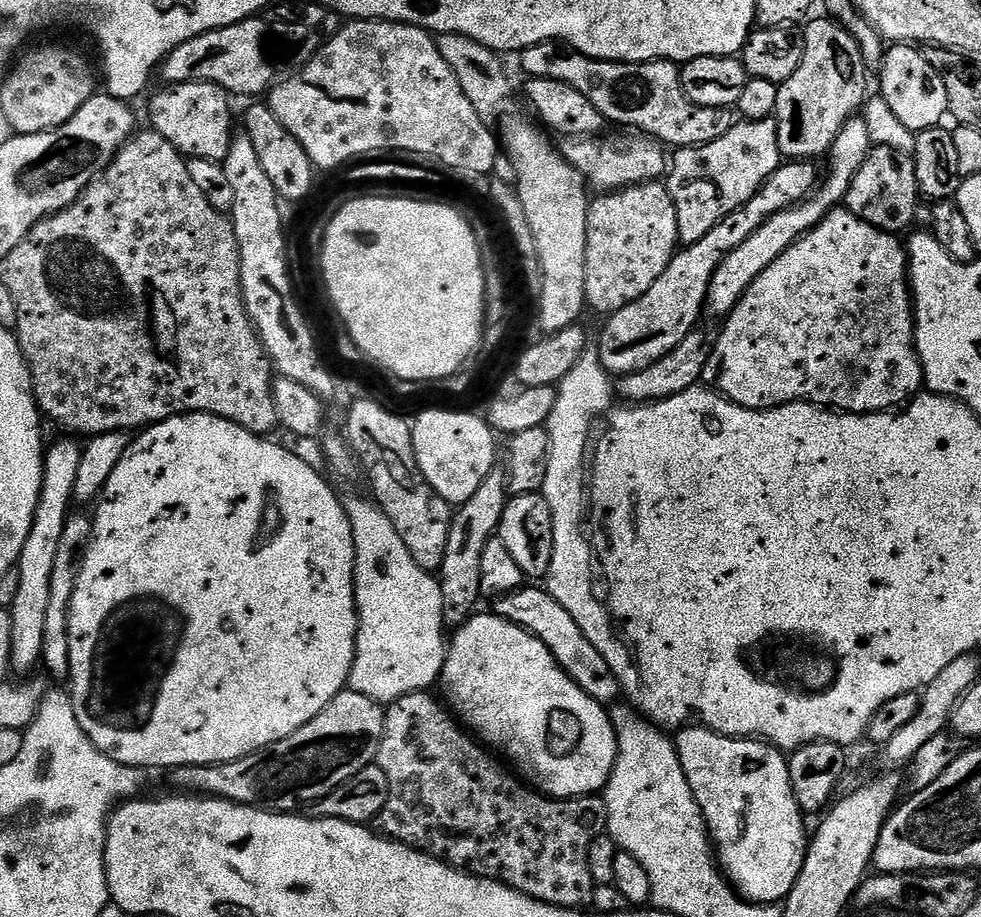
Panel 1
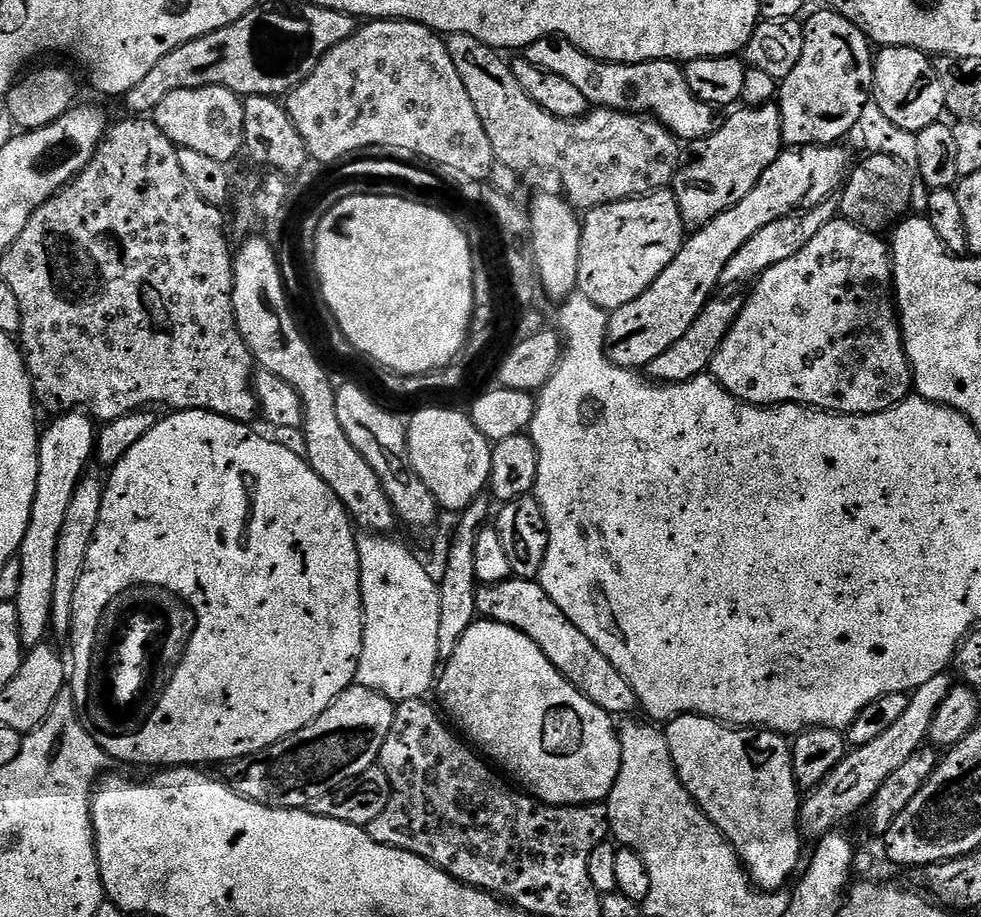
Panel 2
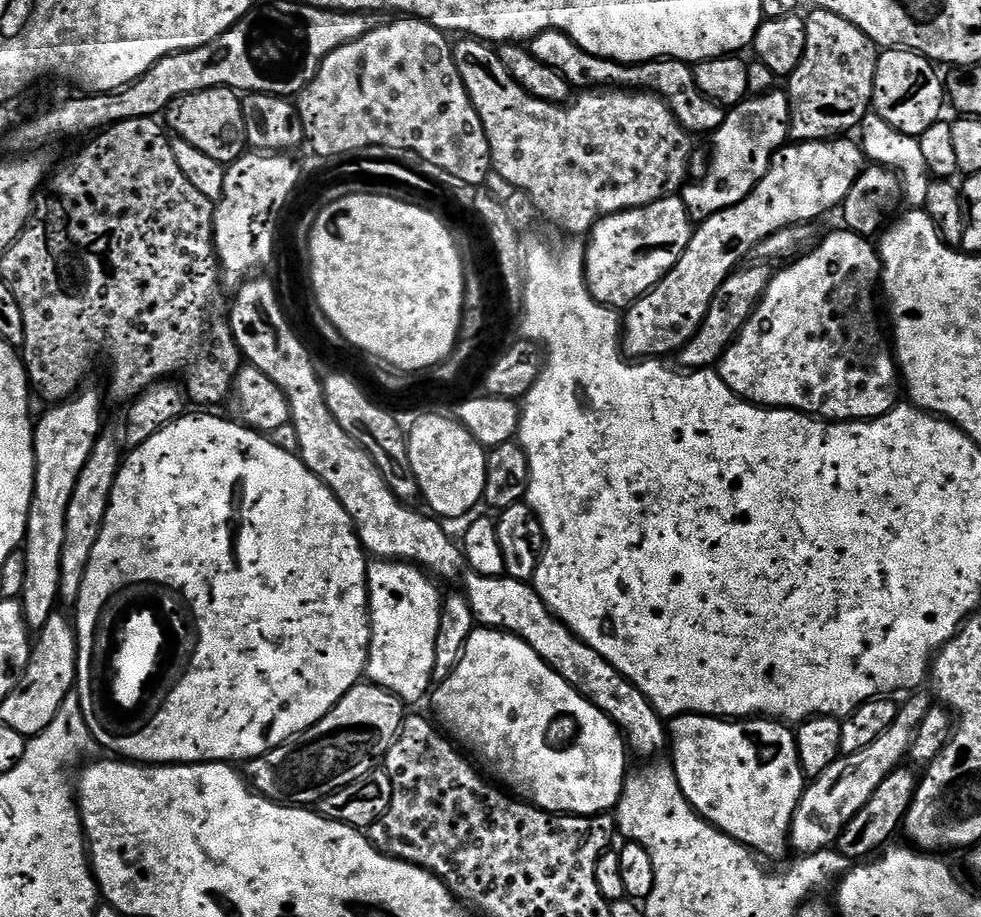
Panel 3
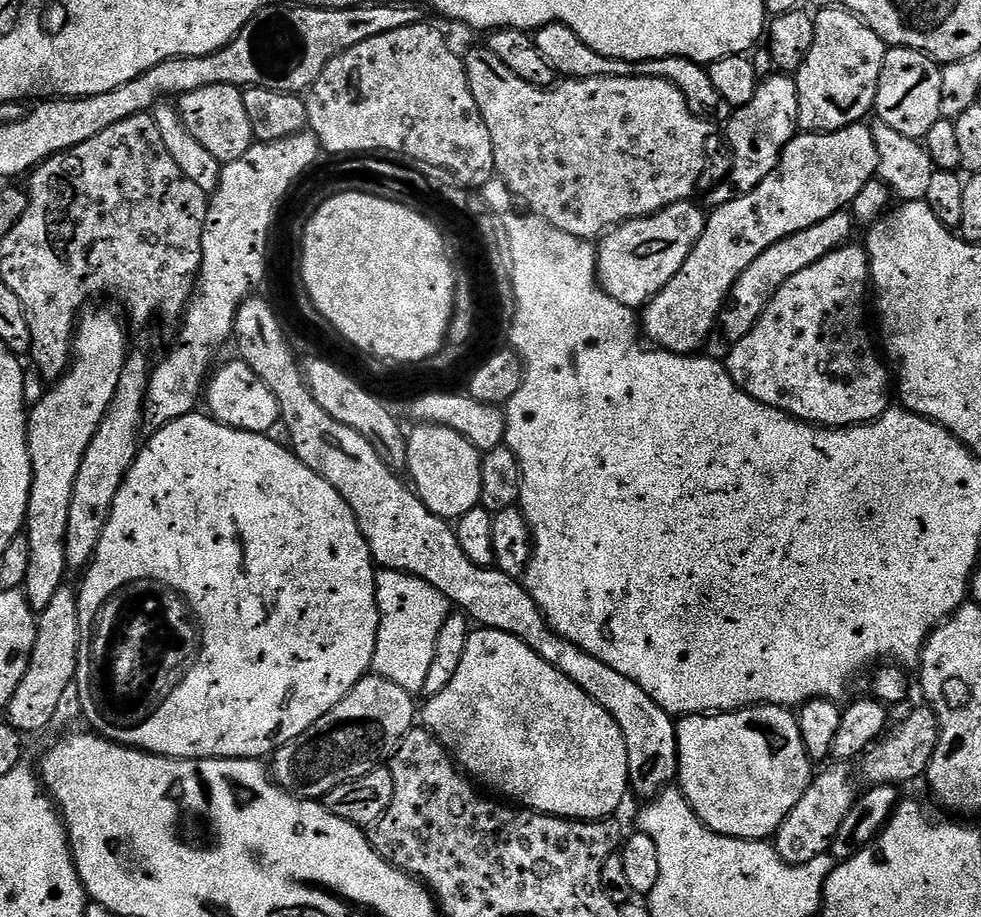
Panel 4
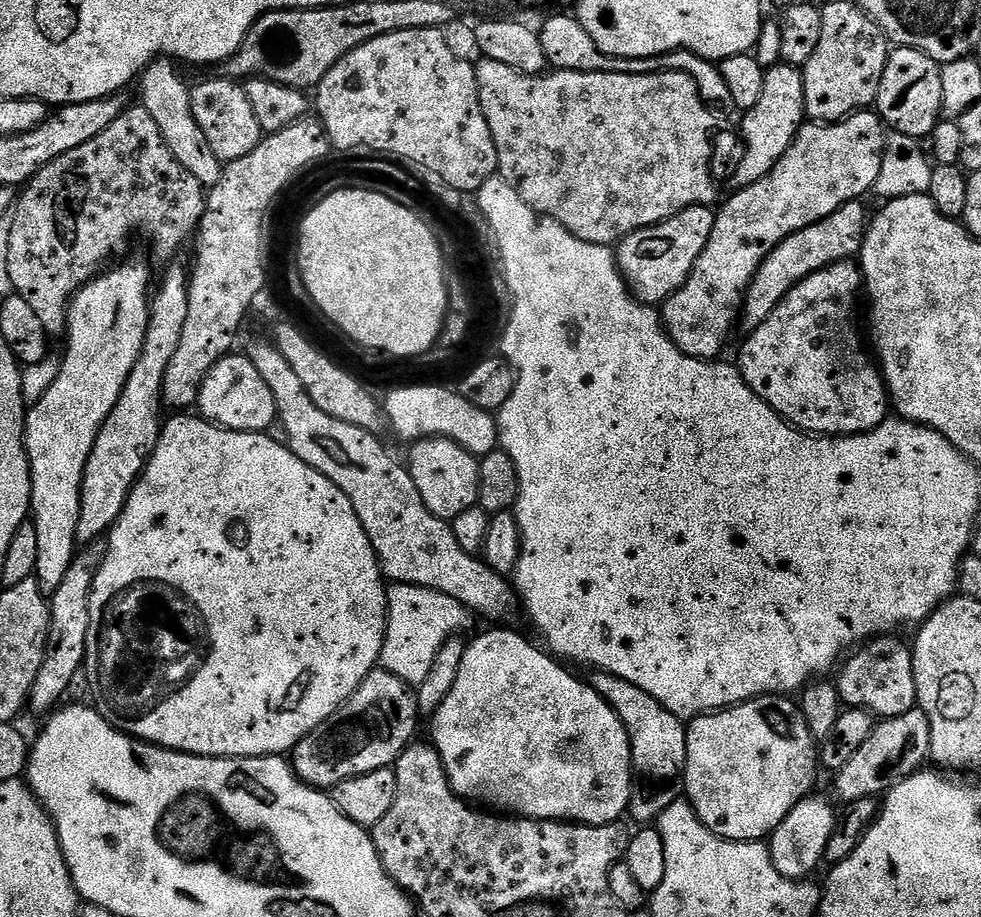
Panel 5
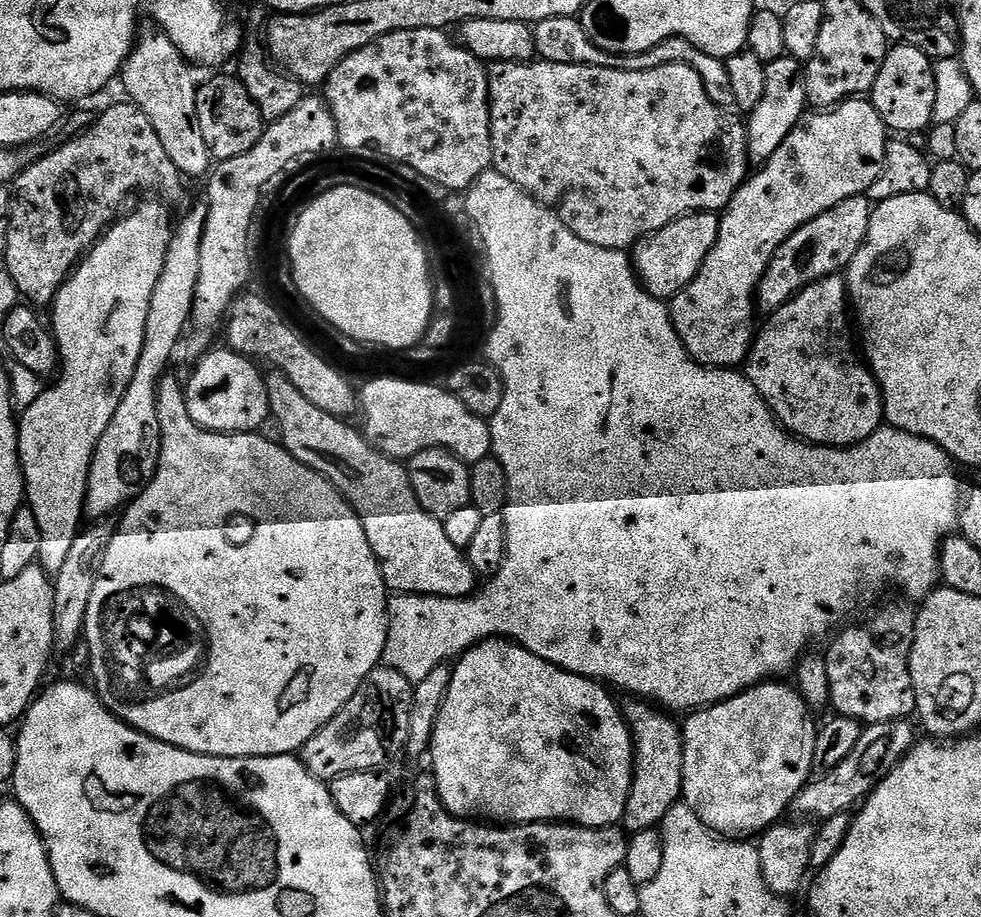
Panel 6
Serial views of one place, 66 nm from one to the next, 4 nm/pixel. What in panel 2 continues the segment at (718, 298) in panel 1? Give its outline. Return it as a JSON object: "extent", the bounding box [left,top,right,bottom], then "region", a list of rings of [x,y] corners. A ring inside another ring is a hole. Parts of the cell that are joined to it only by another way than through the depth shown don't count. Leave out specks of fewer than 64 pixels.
{"extent":[720,198,840,286],"region":[[[824,198],[819,202],[821,204],[814,205],[809,212],[801,211],[778,222],[770,222],[770,226],[762,226],[762,230],[758,230],[758,234],[754,234],[754,238],[750,238],[750,242],[745,242],[742,250],[738,250],[738,254],[734,254],[734,258],[726,262],[726,270],[722,270],[720,284],[726,286],[746,283],[747,285],[755,281],[756,277],[762,275],[770,266],[778,266],[778,262],[786,262],[786,258],[794,258],[794,254],[798,254],[798,250],[802,250],[802,246],[806,246],[806,242],[810,242],[810,238],[814,238],[814,234],[818,234],[822,226],[837,219],[840,211],[839,199]]]}

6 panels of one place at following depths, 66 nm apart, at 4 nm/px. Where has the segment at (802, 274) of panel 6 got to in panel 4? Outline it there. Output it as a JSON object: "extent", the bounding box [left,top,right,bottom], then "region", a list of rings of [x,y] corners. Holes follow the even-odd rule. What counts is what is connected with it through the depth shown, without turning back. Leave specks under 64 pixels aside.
{"extent":[707,210,854,361],"region":[[[841,210],[830,214],[830,218],[822,218],[822,222],[806,230],[798,230],[790,234],[785,240],[780,240],[774,246],[770,246],[770,250],[762,250],[762,254],[758,254],[758,258],[754,258],[754,262],[746,266],[738,282],[734,282],[728,301],[724,303],[724,308],[720,311],[718,331],[708,337],[707,359],[727,361],[729,348],[733,344],[742,342],[742,338],[746,338],[746,334],[754,330],[758,318],[762,318],[766,306],[770,306],[774,294],[778,294],[778,290],[782,290],[782,286],[790,282],[794,274],[806,270],[806,266],[814,266],[814,262],[818,262],[820,258],[826,258],[826,254],[849,243],[853,239],[852,228],[854,229],[854,221],[851,211]]]}

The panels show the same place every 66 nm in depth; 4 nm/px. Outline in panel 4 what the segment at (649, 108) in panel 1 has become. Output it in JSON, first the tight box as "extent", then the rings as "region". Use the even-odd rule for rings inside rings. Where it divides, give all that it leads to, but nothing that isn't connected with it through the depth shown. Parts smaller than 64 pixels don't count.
{"extent":[534,24,734,126],"region":[[[547,24],[545,28],[535,29],[534,39],[542,58],[546,58],[546,62],[550,62],[550,66],[561,77],[585,80],[599,76],[657,76],[670,82],[682,92],[690,110],[696,116],[710,118],[713,125],[720,124],[720,126],[727,125],[728,119],[732,117],[734,109],[726,103],[722,94],[718,94],[718,90],[714,90],[714,84],[708,78],[707,67],[703,64],[696,64],[681,56],[639,62],[606,58],[590,50],[590,46],[586,46],[586,42],[582,42],[582,38],[578,38],[578,34],[574,34],[574,30],[570,30],[564,24]]]}

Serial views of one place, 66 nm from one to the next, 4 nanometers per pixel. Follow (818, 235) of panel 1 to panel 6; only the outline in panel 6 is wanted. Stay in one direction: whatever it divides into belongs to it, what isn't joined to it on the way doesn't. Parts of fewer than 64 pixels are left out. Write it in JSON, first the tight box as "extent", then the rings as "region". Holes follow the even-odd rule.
{"extent":[746,275,884,448],"region":[[[843,275],[827,276],[803,288],[786,306],[765,320],[768,321],[765,324],[763,321],[748,352],[746,375],[783,427],[793,436],[809,444],[821,444],[823,448],[854,448],[882,427],[884,397],[871,368],[858,351],[853,329],[852,332],[848,329],[850,301]]]}

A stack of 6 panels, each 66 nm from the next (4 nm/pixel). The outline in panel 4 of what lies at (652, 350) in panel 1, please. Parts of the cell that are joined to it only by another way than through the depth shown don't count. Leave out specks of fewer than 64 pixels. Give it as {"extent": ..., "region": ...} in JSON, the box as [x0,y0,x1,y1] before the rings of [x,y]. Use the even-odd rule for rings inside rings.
{"extent":[642,122,879,356],"region":[[[864,122],[852,124],[850,127],[843,128],[837,132],[805,132],[793,136],[791,142],[784,147],[784,152],[780,156],[780,161],[774,166],[774,170],[770,174],[766,174],[766,178],[762,178],[760,185],[746,194],[737,195],[730,202],[715,205],[711,209],[712,212],[709,211],[707,213],[704,229],[702,230],[702,238],[698,238],[694,250],[690,250],[690,258],[686,258],[682,270],[678,270],[678,274],[674,274],[674,278],[666,284],[661,292],[644,305],[642,309],[643,335],[645,337],[649,336],[652,339],[649,341],[655,347],[666,352],[675,352],[677,356],[690,356],[699,353],[699,348],[701,351],[707,345],[708,337],[713,335],[720,318],[720,311],[723,310],[724,303],[728,301],[730,290],[734,286],[734,282],[738,282],[738,278],[746,270],[746,266],[750,266],[750,262],[754,262],[754,258],[758,258],[758,254],[762,254],[762,250],[770,250],[770,246],[774,246],[780,240],[785,240],[790,234],[794,234],[798,230],[806,230],[810,226],[822,222],[822,218],[830,218],[830,214],[847,209],[852,200],[858,198],[858,190],[862,190],[862,186],[866,186],[866,182],[870,182],[877,175],[879,164],[878,146],[875,145],[874,134],[871,127]]]}

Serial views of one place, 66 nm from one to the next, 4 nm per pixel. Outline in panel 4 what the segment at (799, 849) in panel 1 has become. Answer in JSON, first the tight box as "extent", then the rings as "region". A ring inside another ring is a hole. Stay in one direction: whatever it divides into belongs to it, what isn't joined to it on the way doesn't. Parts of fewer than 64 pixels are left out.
{"extent":[676,704,814,840],"region":[[[754,704],[751,708],[741,708],[734,712],[722,712],[719,714],[705,714],[703,716],[685,716],[676,725],[678,734],[678,758],[680,770],[678,773],[678,787],[688,800],[688,805],[696,811],[696,816],[710,830],[714,830],[720,836],[733,836],[739,840],[768,840],[775,837],[776,831],[782,826],[782,822],[798,806],[802,794],[812,784],[814,779],[814,762],[808,756],[806,746],[802,742],[802,730],[795,711],[787,708],[779,708],[776,704]]]}

